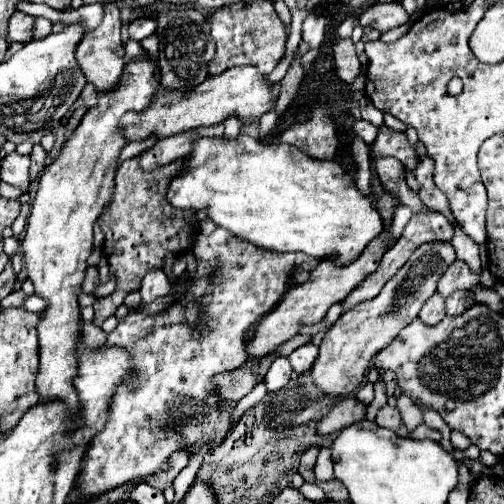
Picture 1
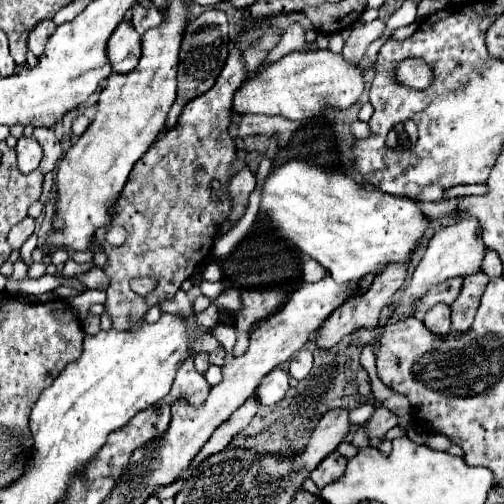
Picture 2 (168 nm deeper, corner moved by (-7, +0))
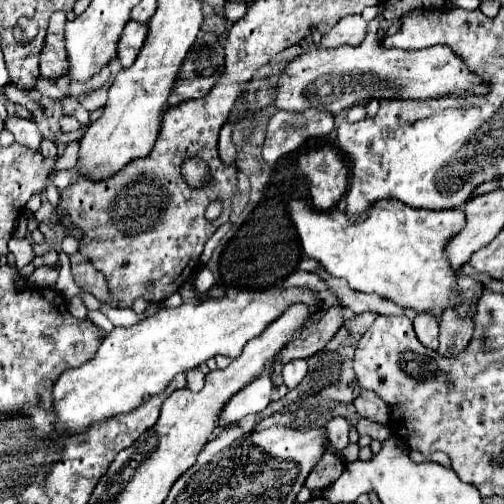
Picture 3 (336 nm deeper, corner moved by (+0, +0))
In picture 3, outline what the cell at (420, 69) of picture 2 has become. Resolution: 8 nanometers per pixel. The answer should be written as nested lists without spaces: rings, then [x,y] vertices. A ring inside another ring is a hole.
[[[379,14],[373,21],[369,21],[369,31],[365,41],[361,41],[361,45],[355,45],[355,47],[341,45],[337,49],[313,49],[309,53],[303,53],[295,61],[291,61],[287,71],[279,77],[277,97],[275,97],[277,109],[305,111],[309,107],[315,107],[315,109],[329,109],[331,113],[337,115],[357,103],[363,103],[363,101],[367,103],[371,99],[437,99],[443,95],[467,97],[467,95],[487,93],[487,83],[483,81],[483,77],[475,75],[465,63],[461,63],[461,57],[457,57],[445,45],[435,45],[419,51],[385,49],[377,39],[382,15]]]

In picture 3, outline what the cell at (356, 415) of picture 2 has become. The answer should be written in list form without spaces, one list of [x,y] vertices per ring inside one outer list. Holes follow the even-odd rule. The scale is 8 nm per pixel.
[[[335,417],[325,425],[327,439],[335,451],[343,451],[349,445],[349,423],[343,417]]]

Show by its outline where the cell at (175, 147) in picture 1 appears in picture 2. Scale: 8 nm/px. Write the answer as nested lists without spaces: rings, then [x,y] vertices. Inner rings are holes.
[[[242,115],[238,121],[238,139],[244,139],[248,135],[274,135],[278,133],[278,141],[280,145],[286,145],[288,139],[292,137],[292,133],[300,127],[302,123],[296,121],[288,121],[284,117],[268,117],[268,115]]]

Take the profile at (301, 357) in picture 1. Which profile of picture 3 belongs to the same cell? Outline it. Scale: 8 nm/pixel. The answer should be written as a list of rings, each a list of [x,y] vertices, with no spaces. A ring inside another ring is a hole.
[[[295,359],[295,361],[289,361],[285,367],[283,367],[283,381],[289,389],[297,387],[303,377],[307,373],[307,361],[305,359]]]

